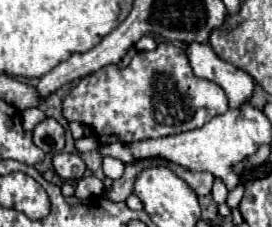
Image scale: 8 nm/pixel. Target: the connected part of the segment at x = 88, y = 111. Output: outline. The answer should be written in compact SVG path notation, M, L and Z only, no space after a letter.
M158 42L150 52L136 52L128 68L112 64L82 78L62 106L64 118L92 128L102 146L114 142L132 144L196 130L226 110L228 98L224 90L210 80L194 76L186 52L170 42Z

